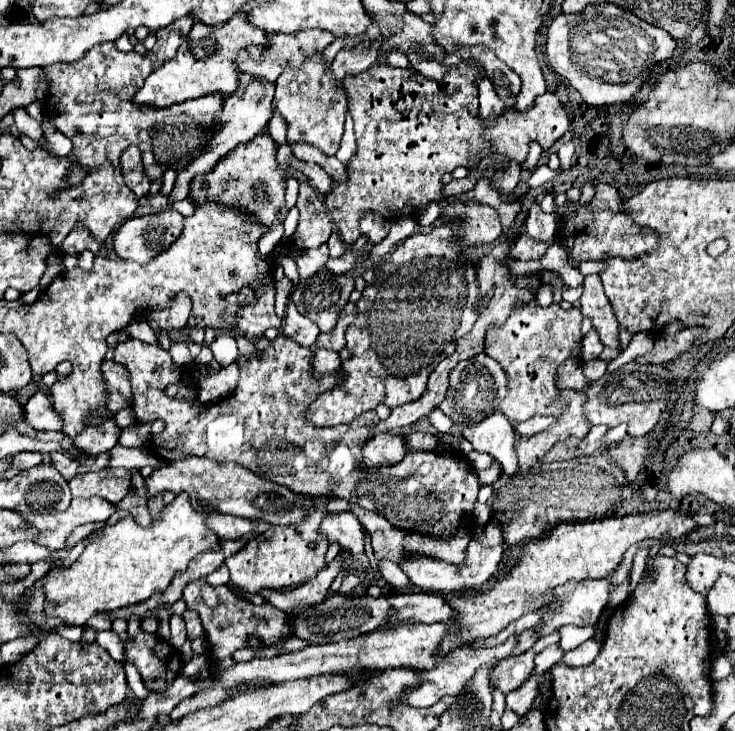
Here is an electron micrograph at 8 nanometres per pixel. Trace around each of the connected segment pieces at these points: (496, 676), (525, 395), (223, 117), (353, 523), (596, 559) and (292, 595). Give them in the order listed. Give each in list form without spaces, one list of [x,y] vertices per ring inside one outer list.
[[[551,633],[551,635],[541,637],[529,651],[500,660],[489,677],[491,688],[503,691],[505,695],[509,695],[511,691],[519,688],[529,679],[531,672],[534,670],[534,659],[537,653],[543,647],[549,647],[551,643],[557,643],[557,641],[559,641],[559,633]]]
[[[557,303],[543,309],[537,305],[525,305],[515,309],[503,327],[489,329],[485,339],[485,351],[497,359],[509,375],[509,395],[501,403],[499,411],[511,421],[529,421],[535,415],[563,415],[569,405],[561,399],[557,387],[557,369],[571,357],[581,359],[583,315],[575,307],[565,311]]]
[[[241,75],[241,87],[237,87],[237,91],[233,95],[229,95],[225,99],[225,105],[223,105],[223,113],[219,115],[217,123],[221,125],[217,135],[213,137],[213,143],[209,143],[209,149],[205,151],[205,155],[199,155],[197,159],[193,159],[193,163],[177,175],[175,179],[175,187],[169,195],[169,201],[181,201],[187,197],[189,193],[189,179],[193,179],[193,175],[197,173],[205,173],[205,171],[211,171],[213,165],[225,157],[233,147],[249,141],[253,135],[259,135],[265,131],[271,115],[273,115],[273,99],[275,99],[275,91],[273,91],[273,83],[267,83],[267,81],[261,81],[261,79],[255,79],[253,75]]]
[[[353,513],[327,515],[323,519],[323,537],[331,543],[337,543],[341,551],[349,551],[355,557],[363,557],[365,553],[365,533],[361,529],[361,521]]]
[[[663,509],[627,517],[607,517],[581,523],[561,523],[545,539],[531,541],[523,547],[519,563],[507,571],[501,581],[497,581],[489,591],[469,599],[451,599],[449,603],[459,611],[459,625],[463,627],[461,635],[447,637],[441,643],[441,651],[449,653],[455,647],[473,643],[475,639],[485,639],[503,631],[509,623],[517,621],[529,611],[537,611],[553,603],[551,589],[569,581],[581,579],[601,579],[611,575],[623,561],[625,551],[643,539],[667,541],[671,537],[683,537],[697,531],[699,525],[693,521],[693,515],[683,509]]]
[[[337,555],[335,561],[331,561],[325,571],[321,571],[317,577],[313,577],[309,583],[299,585],[291,591],[261,591],[261,595],[271,601],[277,609],[283,609],[287,615],[293,615],[295,611],[303,607],[313,607],[319,605],[329,591],[329,585],[337,577],[341,569],[341,557]]]

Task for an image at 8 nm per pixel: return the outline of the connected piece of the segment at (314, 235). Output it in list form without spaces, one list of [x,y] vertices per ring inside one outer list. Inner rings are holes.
[[[301,183],[297,207],[301,211],[299,225],[297,225],[297,231],[291,235],[291,239],[287,241],[287,245],[295,245],[295,249],[319,247],[333,233],[331,215],[325,203],[321,203],[313,187],[309,187],[307,183]]]

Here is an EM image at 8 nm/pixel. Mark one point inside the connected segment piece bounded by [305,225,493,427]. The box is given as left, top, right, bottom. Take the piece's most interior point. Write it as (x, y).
(417, 311)

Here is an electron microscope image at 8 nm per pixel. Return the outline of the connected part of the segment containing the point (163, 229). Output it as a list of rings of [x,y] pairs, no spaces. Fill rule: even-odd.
[[[173,209],[155,213],[155,215],[143,215],[143,217],[133,217],[127,219],[111,237],[113,237],[113,249],[121,259],[129,259],[135,261],[139,265],[147,265],[153,257],[157,257],[159,253],[167,251],[169,245],[173,243],[173,239],[177,239],[183,231],[183,215],[179,215]]]

